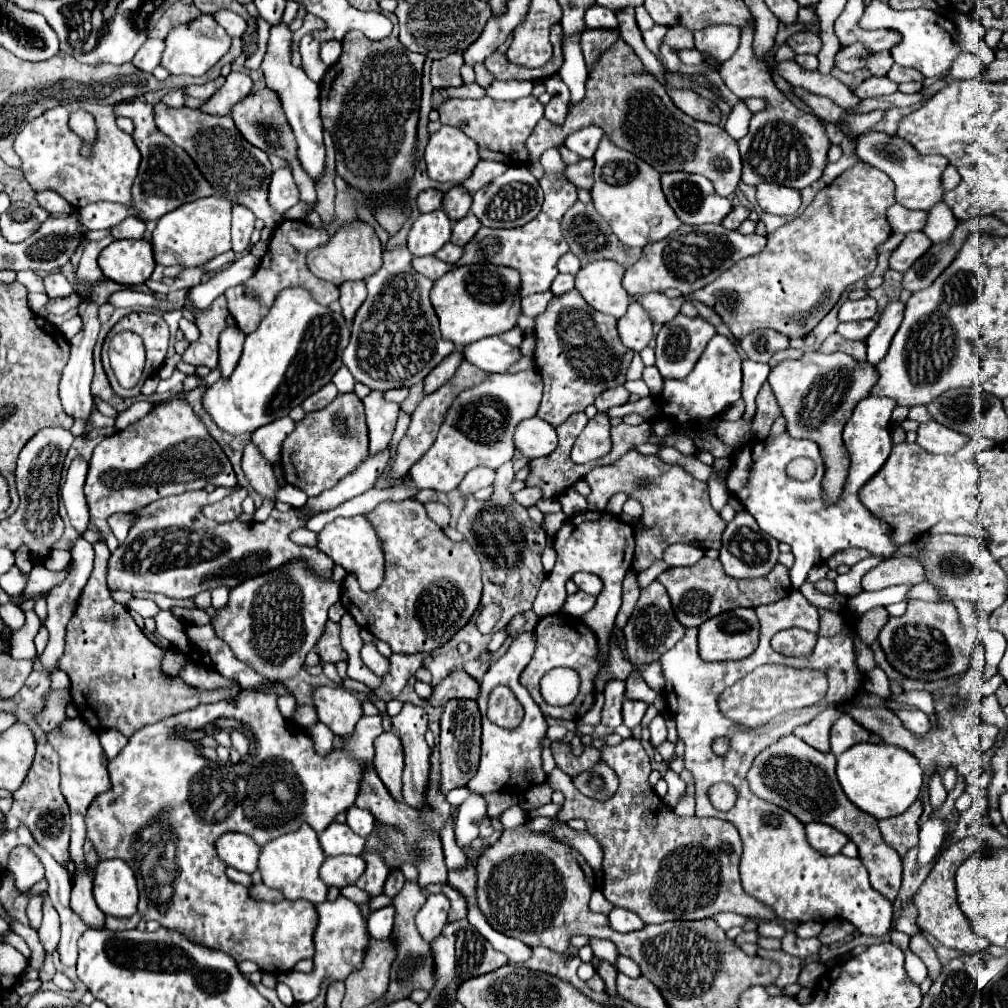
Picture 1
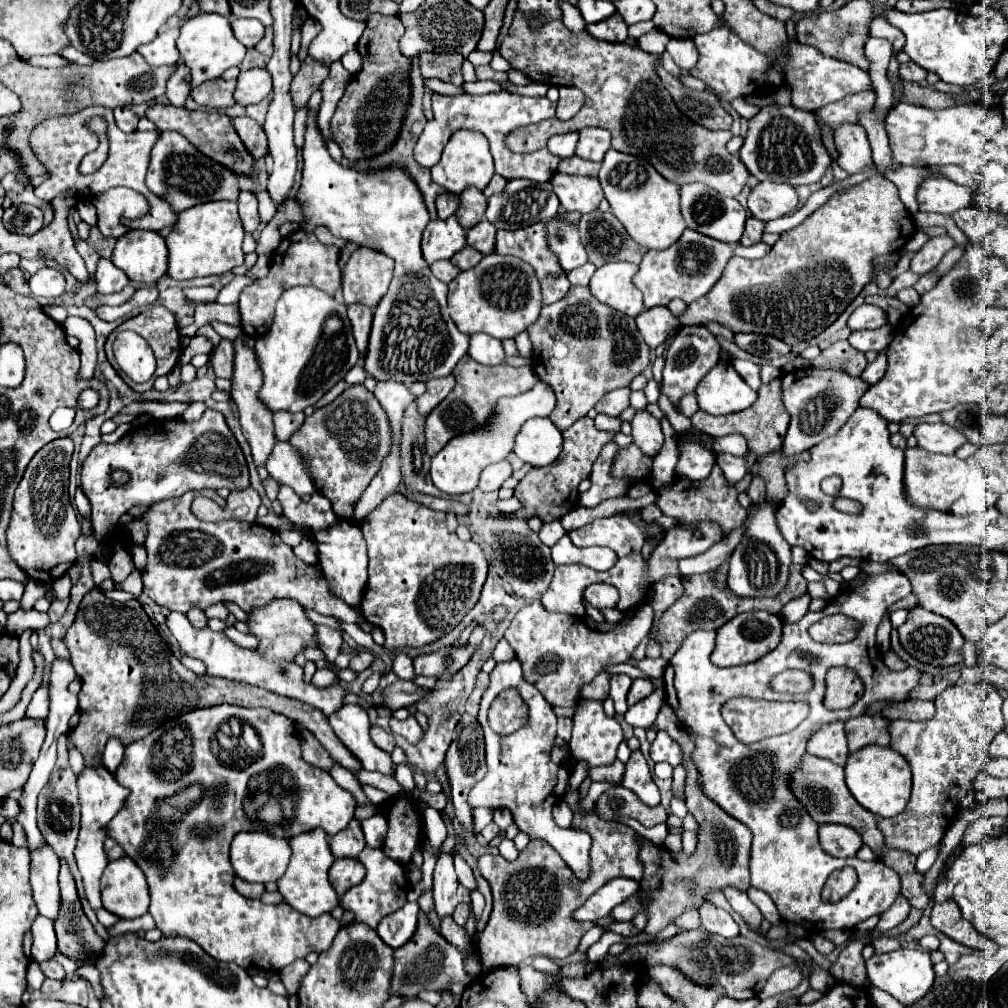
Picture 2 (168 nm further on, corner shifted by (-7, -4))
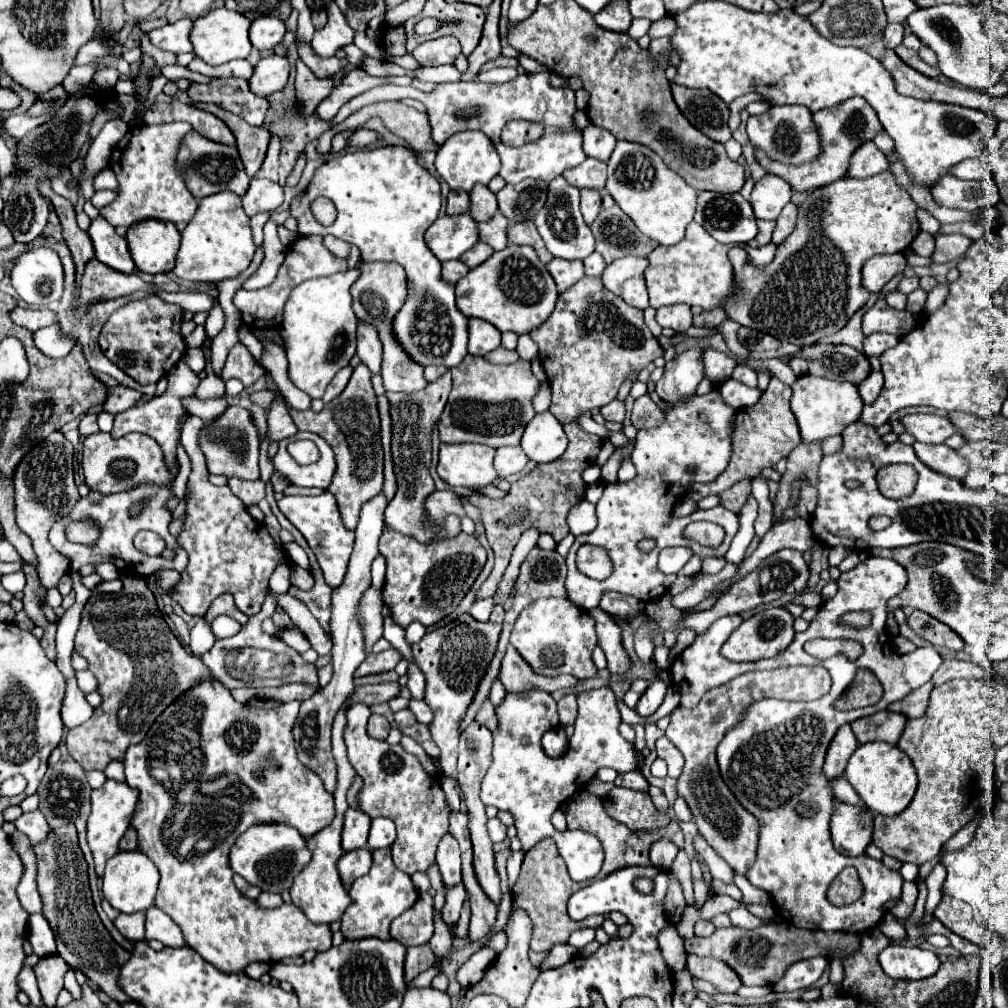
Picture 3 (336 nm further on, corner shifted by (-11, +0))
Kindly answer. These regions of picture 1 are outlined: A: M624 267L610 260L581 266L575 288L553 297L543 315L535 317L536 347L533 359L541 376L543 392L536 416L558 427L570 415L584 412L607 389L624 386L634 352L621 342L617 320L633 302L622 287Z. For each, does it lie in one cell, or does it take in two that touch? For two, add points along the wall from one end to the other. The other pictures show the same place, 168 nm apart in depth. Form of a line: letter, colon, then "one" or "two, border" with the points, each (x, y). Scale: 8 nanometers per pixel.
A: two, border (575, 287), (575, 290), (591, 306), (604, 313), (611, 314), (617, 319)

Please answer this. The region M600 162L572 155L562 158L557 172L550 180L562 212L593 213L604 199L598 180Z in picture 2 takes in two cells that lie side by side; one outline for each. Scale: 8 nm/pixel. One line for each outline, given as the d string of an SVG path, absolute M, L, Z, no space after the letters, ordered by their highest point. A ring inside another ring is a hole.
M574 154L572 157L562 158L557 172L565 175L598 178L600 167L600 162L581 159Z
M559 174L550 180L562 212L593 213L604 199L598 178Z

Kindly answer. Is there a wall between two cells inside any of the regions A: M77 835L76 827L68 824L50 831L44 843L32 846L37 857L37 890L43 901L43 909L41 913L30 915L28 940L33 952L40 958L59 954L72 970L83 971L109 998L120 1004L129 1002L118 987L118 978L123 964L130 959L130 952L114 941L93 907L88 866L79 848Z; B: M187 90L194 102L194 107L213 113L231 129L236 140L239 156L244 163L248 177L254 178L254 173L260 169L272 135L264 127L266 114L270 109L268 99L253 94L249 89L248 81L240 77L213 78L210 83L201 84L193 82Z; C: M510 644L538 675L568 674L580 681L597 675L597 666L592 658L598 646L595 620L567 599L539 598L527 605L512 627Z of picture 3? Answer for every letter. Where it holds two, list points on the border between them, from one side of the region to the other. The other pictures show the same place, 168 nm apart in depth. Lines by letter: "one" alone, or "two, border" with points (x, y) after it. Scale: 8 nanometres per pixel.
A: two, border (42, 911), (54, 935), (57, 953)
B: two, border (194, 102), (216, 104), (236, 114), (250, 124), (263, 126)
C: one

